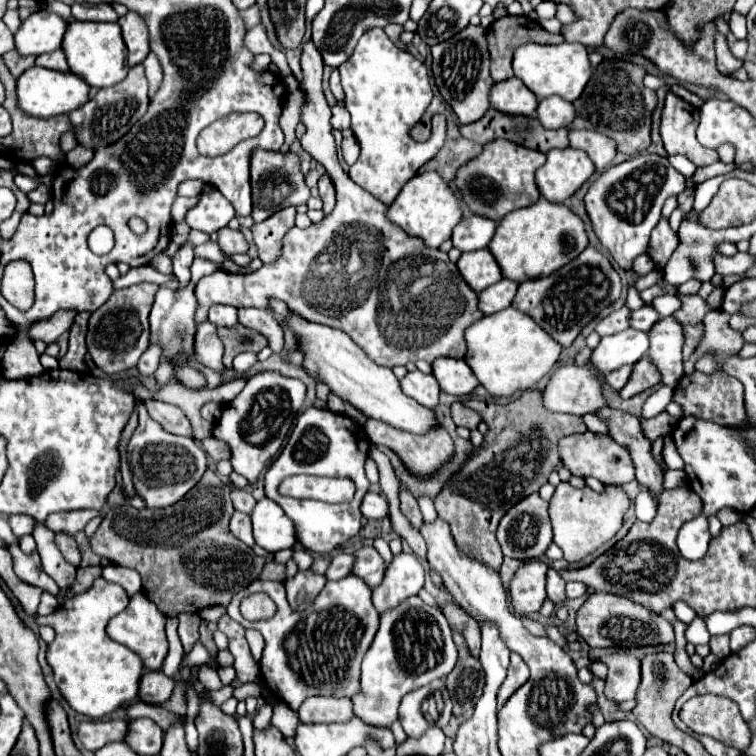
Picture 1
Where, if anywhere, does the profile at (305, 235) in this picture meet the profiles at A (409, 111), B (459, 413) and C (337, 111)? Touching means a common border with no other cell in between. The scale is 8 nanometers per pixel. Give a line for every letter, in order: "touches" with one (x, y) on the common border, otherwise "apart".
A: touches (366, 190)
B: apart
C: touches (330, 118)

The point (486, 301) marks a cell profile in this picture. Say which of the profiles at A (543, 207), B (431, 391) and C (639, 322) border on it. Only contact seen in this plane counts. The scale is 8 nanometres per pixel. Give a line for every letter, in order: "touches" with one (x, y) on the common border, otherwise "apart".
A: touches (512, 279)
B: apart
C: apart

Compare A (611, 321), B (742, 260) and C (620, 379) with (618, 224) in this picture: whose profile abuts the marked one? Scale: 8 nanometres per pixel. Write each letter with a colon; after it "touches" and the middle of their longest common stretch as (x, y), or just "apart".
A: apart
B: apart
C: apart

